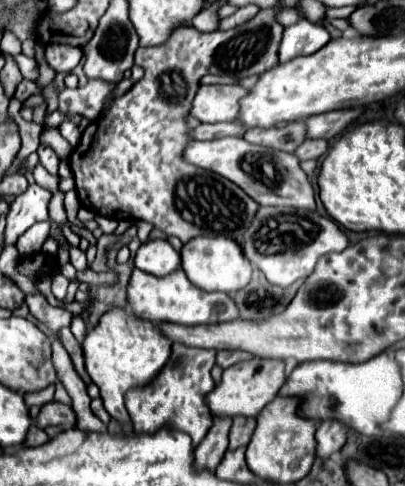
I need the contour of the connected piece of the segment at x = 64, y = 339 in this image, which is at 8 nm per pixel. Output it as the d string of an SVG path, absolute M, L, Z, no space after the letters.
M62 328L62 330L60 330L60 334L58 334L58 338L60 338L62 346L64 346L66 350L68 350L68 354L70 354L70 358L72 358L72 364L74 364L76 372L80 372L82 380L84 380L86 384L90 384L90 380L88 380L88 374L86 374L86 370L84 370L84 358L82 358L82 348L80 348L80 344L78 344L78 342L74 340L74 336L72 336L70 328Z

